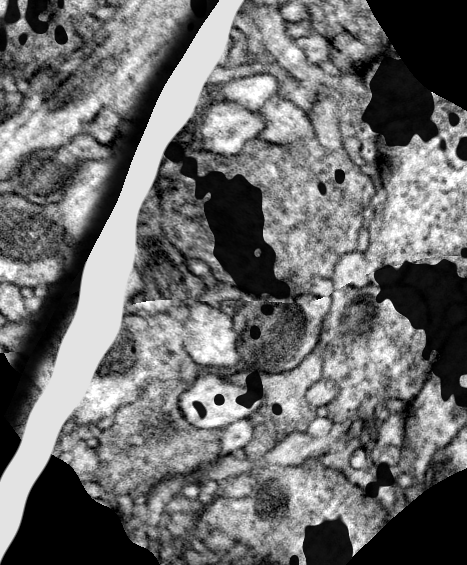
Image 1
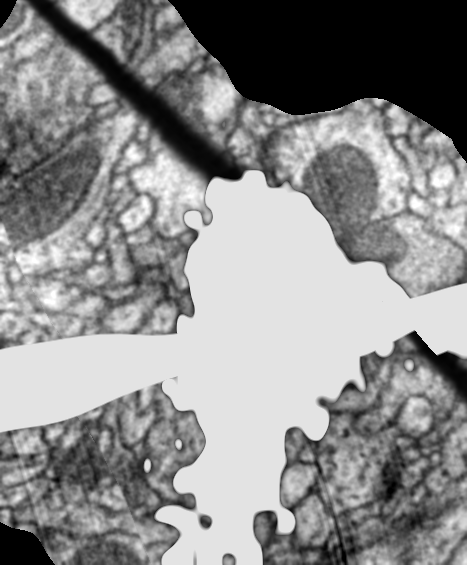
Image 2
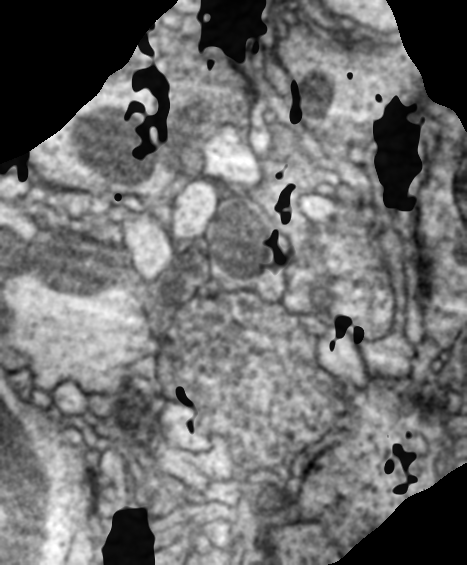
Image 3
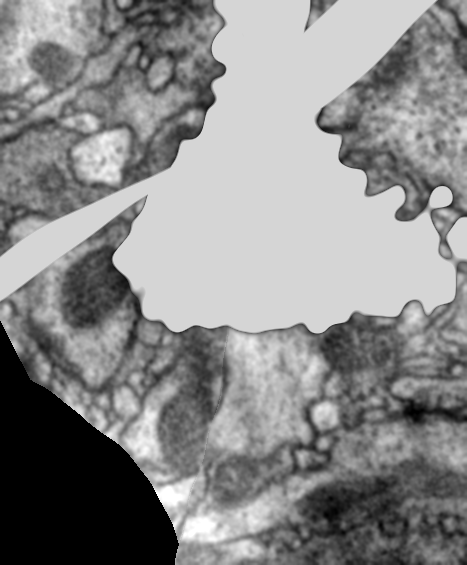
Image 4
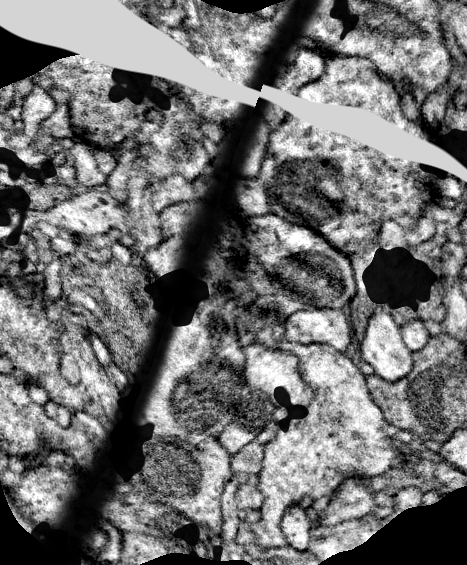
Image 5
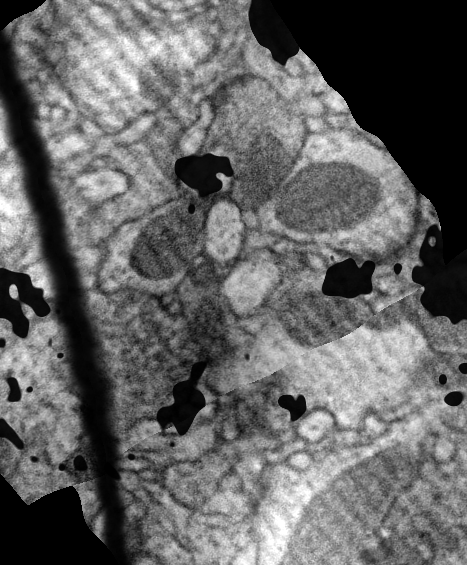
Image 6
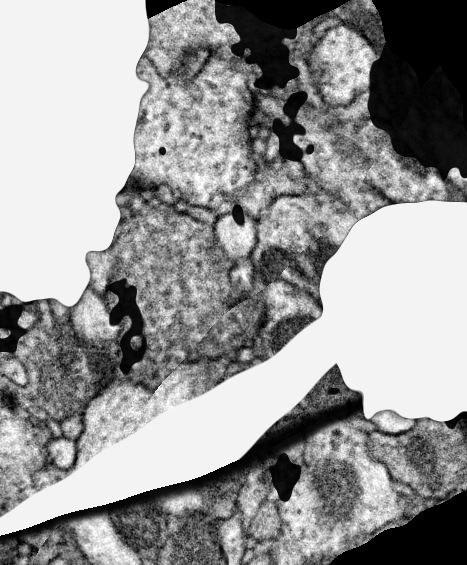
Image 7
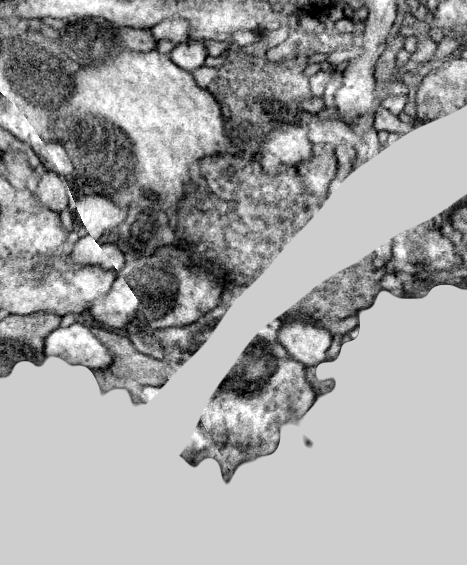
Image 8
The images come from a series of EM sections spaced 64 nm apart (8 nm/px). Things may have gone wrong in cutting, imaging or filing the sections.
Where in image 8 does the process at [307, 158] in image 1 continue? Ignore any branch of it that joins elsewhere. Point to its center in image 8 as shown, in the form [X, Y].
[248, 227]

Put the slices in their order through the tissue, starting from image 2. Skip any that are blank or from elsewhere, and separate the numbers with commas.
2, 6, 3, 4, 1, 7, 8, 5

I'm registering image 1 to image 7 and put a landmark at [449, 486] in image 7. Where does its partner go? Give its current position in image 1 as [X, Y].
[114, 462]

